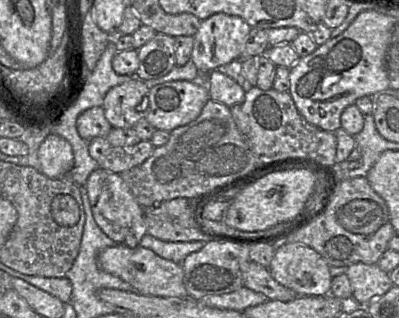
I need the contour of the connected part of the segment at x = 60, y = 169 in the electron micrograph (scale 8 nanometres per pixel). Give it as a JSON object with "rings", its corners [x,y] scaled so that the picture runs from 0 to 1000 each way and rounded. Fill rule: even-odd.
{"rings":[[[138,421],[120,425],[100,453],[95,494],[103,541],[128,563],[153,563],[185,519],[175,450]]]}

